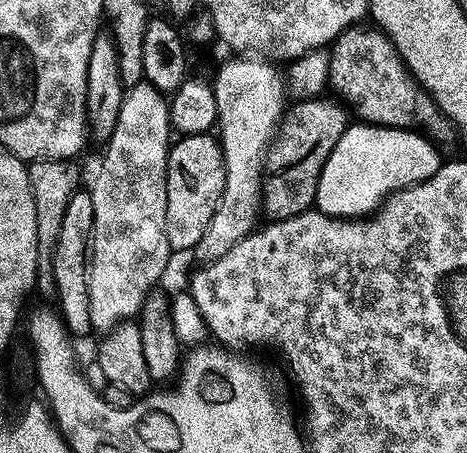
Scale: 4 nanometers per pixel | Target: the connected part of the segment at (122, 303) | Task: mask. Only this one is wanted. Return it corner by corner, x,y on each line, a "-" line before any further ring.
147,81
125,90
116,128
106,141
100,172
90,186
94,221
87,254
89,313
93,328
100,333
139,316
151,287
168,267
165,211
169,106
169,100

